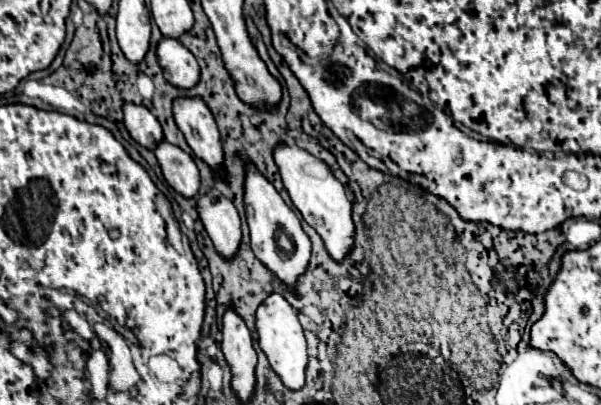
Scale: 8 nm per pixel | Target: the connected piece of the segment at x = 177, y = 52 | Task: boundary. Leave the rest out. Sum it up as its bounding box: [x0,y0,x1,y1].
[158,39,200,89]

